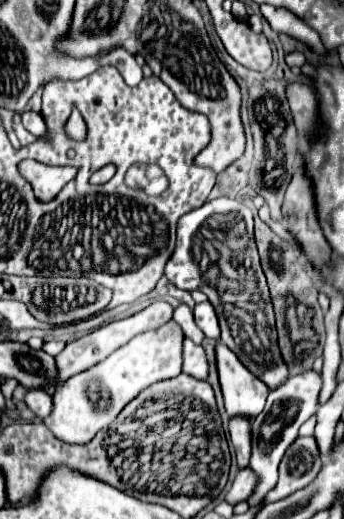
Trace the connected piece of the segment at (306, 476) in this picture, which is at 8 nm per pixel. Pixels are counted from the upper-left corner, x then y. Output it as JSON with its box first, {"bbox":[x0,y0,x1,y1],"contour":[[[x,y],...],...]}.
{"bbox":[264,437,322,503],"contour":[[[298,437],[290,451],[286,451],[280,463],[280,479],[274,489],[270,489],[264,497],[264,503],[272,503],[292,495],[294,491],[310,485],[318,471],[322,469],[320,449],[314,437]]]}

